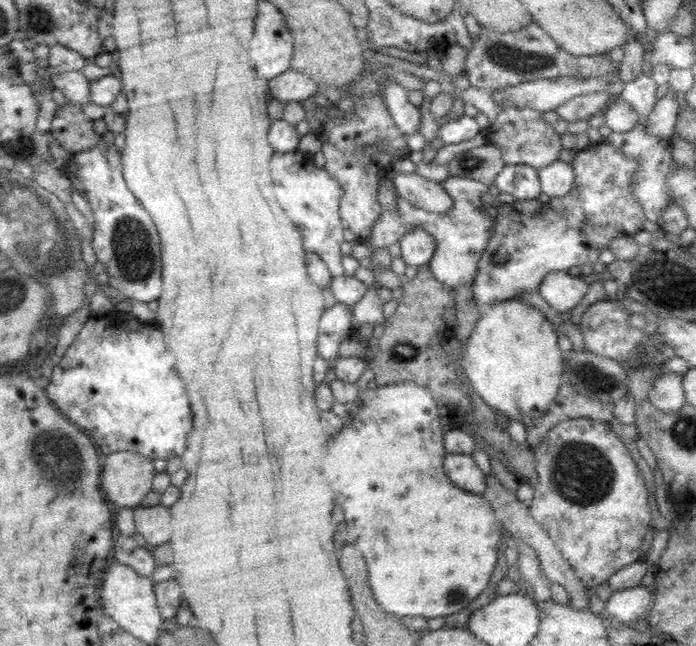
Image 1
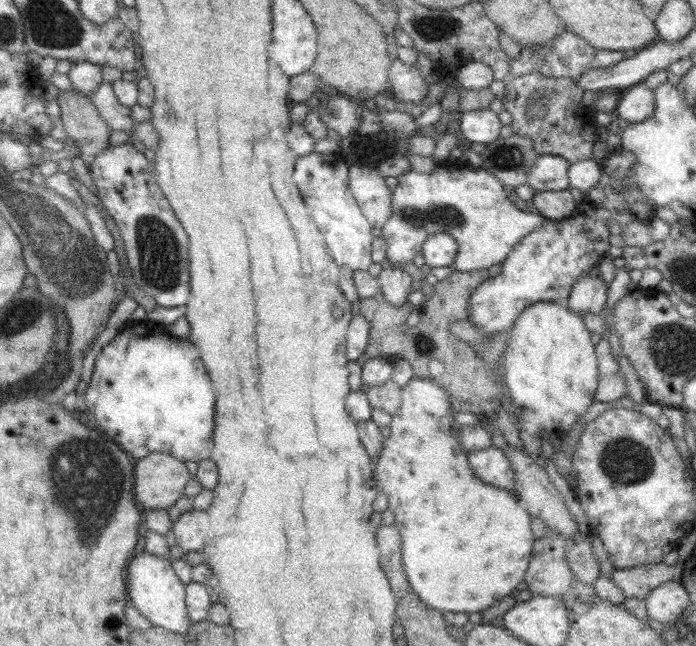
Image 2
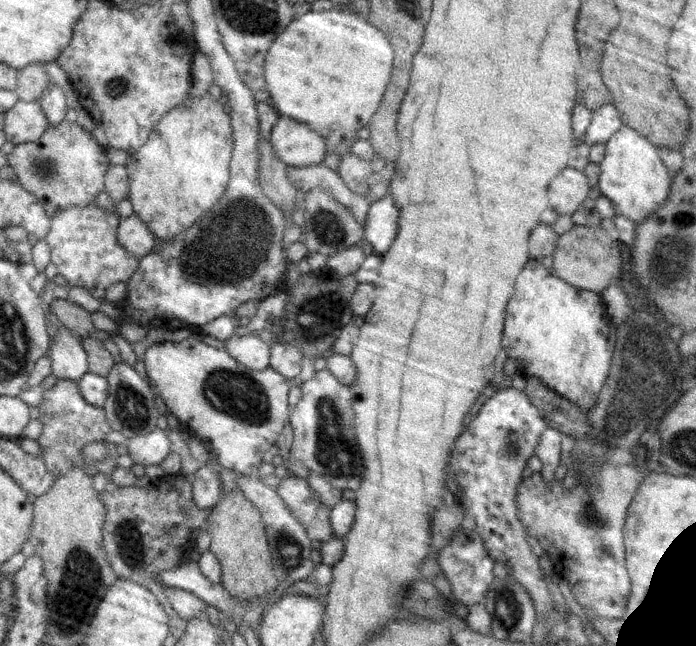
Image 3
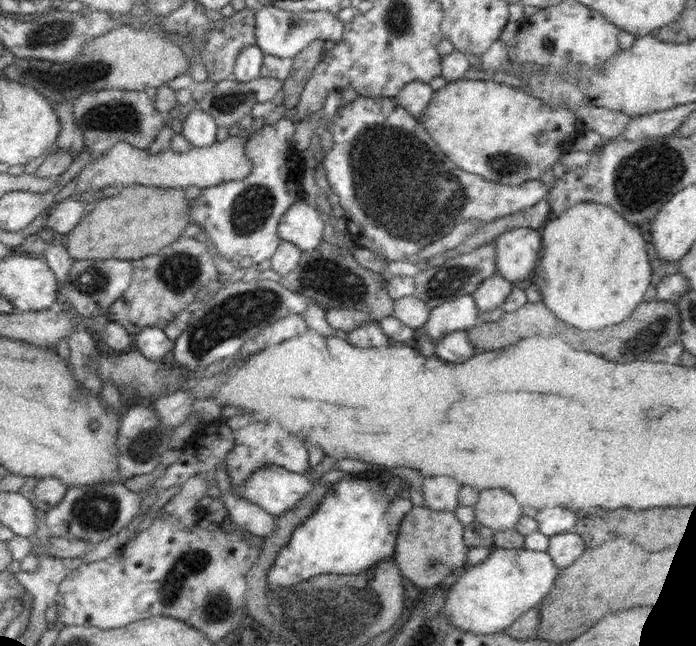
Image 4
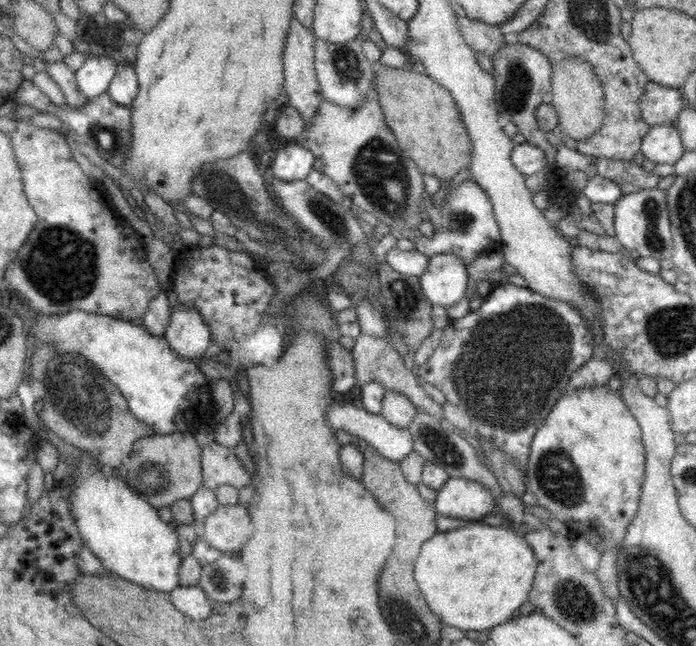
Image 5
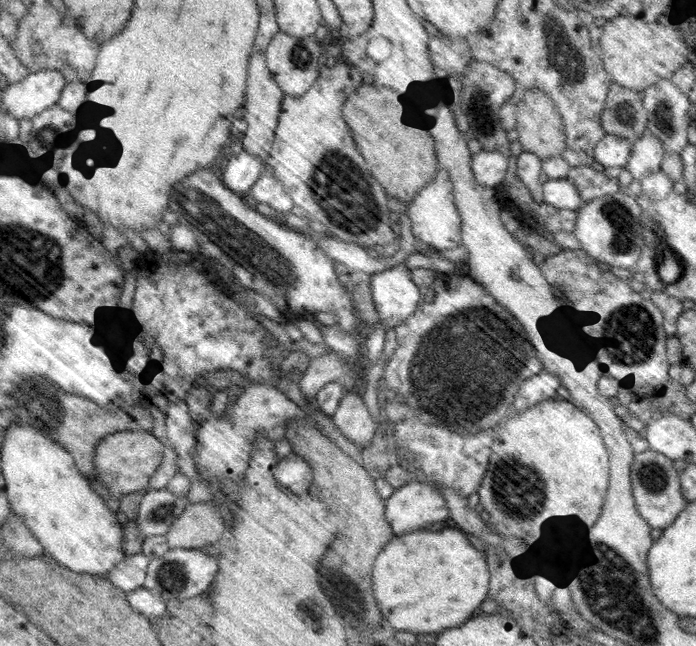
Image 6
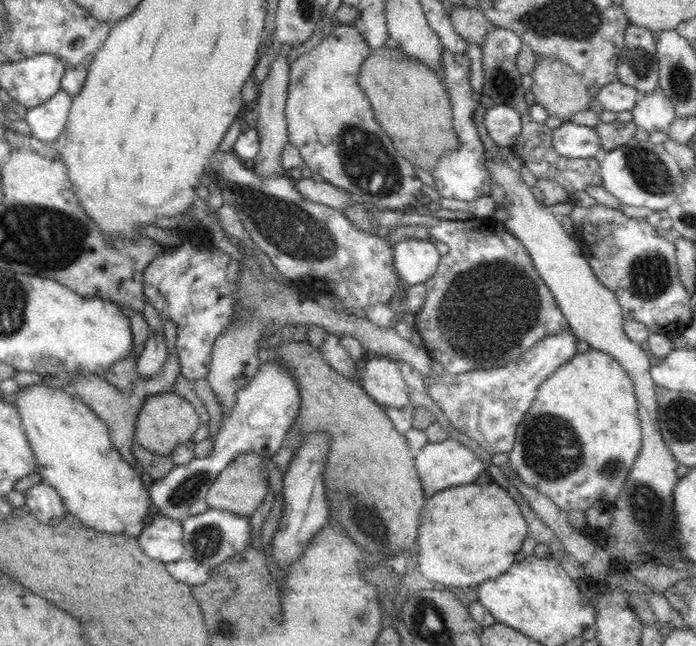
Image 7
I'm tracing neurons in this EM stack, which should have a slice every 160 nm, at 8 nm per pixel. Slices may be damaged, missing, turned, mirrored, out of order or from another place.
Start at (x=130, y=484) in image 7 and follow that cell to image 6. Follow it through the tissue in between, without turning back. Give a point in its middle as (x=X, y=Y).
(x=45, y=489)

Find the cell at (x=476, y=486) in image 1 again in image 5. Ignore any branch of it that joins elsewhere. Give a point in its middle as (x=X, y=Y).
(x=456, y=498)

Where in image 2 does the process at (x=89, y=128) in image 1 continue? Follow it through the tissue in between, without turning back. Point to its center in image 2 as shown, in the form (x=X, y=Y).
(x=79, y=119)

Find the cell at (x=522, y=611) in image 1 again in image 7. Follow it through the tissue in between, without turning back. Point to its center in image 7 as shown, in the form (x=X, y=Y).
(x=537, y=599)

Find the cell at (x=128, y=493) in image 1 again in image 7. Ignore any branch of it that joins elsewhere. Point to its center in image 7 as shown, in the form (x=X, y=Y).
(x=165, y=420)

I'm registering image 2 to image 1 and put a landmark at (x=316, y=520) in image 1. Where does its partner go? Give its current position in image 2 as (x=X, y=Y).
(x=353, y=519)

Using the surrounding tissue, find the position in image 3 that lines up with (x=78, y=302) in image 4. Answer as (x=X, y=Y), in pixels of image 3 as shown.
(x=308, y=583)

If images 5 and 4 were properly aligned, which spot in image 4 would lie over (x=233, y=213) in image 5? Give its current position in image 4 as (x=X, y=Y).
(x=192, y=425)

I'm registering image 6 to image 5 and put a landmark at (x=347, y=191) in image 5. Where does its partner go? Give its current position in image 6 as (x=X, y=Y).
(x=304, y=193)

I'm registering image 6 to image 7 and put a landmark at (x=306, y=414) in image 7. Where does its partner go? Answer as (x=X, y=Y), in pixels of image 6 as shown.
(x=275, y=452)

